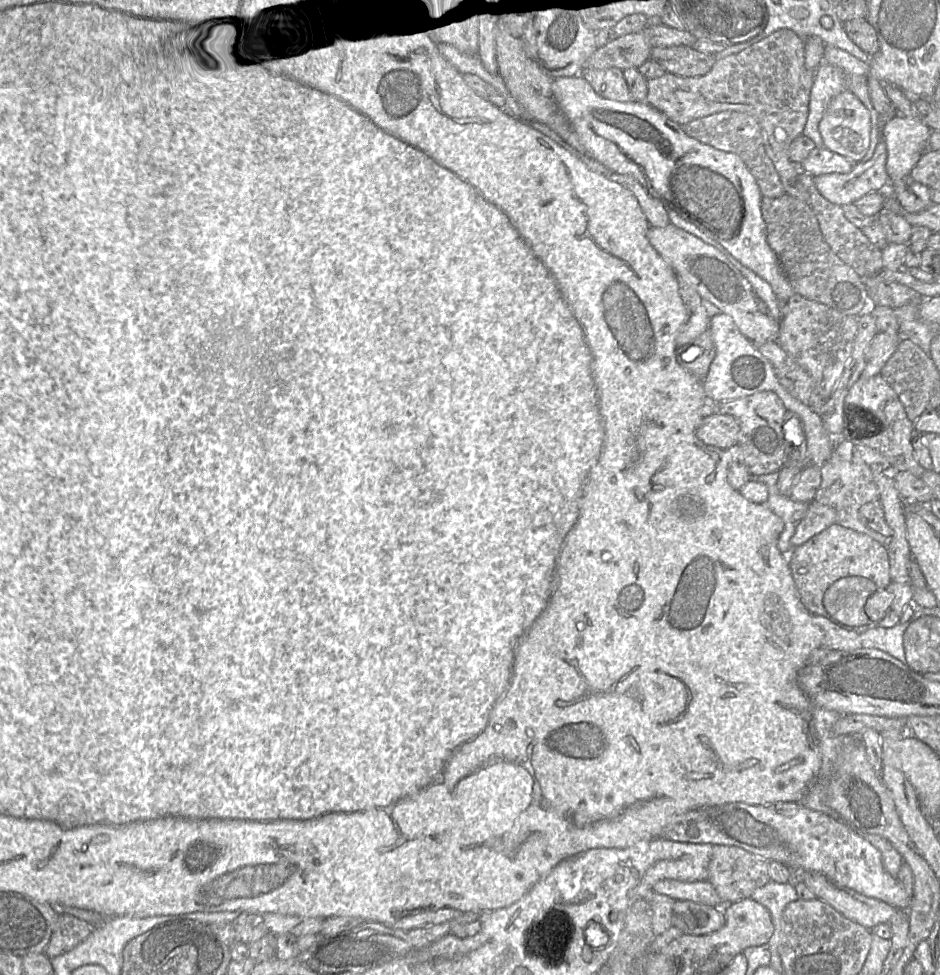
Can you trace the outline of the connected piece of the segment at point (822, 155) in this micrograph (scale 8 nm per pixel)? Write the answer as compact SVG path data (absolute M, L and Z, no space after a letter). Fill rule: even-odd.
M815 148L800 164L800 169L811 175L819 176L831 173L849 173L855 166L850 159L826 148Z

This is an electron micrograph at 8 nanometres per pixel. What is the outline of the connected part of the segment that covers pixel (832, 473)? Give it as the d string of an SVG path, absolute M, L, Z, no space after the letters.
M845 439L838 440L830 459L820 468L820 472L822 480L815 501L836 510L837 525L869 536L887 548L889 539L867 527L859 517L863 505L879 500L879 492L873 472L860 458L856 445Z

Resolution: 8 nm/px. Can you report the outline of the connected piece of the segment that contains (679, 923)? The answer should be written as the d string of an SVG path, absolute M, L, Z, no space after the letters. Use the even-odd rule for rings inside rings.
M675 901L673 905L672 927L679 928L685 935L705 935L718 931L725 924L723 910L693 901Z

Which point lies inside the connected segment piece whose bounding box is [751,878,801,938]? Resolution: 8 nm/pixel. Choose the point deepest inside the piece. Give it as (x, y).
(775, 897)

